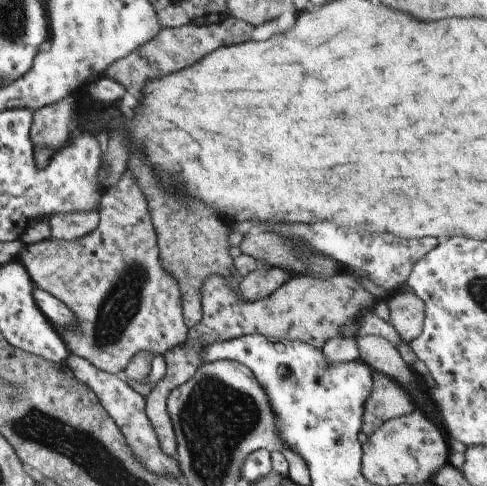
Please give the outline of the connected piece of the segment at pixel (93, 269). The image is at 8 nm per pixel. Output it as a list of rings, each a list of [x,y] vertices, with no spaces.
[[[124,171],[120,181],[102,195],[99,223],[92,233],[74,241],[50,237],[25,245],[18,257],[33,285],[62,301],[76,315],[72,327],[52,324],[68,351],[119,376],[137,353],[163,355],[188,337],[182,293],[176,277],[164,271],[158,235],[140,191],[134,173]]]

